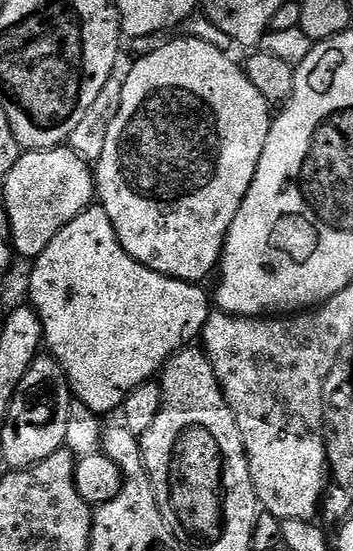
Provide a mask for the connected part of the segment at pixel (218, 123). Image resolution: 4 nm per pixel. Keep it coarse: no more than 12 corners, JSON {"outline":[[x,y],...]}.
{"outline":[[217,45],[126,73],[93,168],[139,264],[199,284],[272,105]]}

